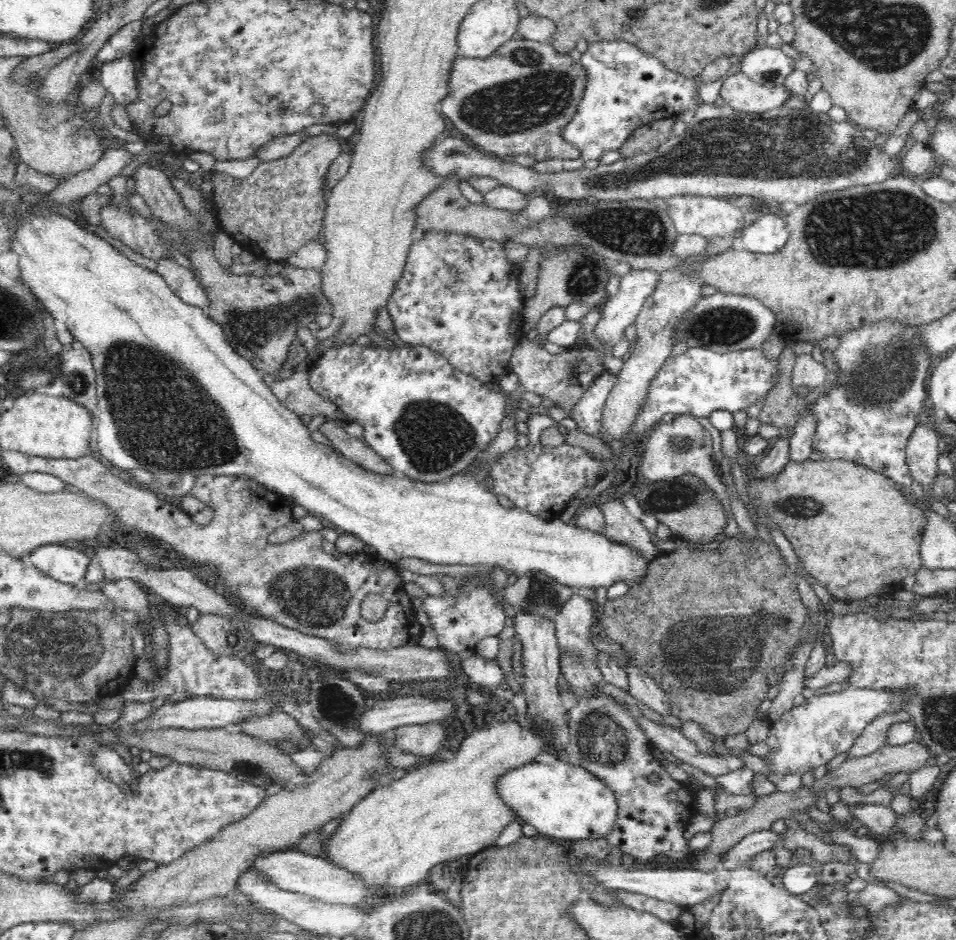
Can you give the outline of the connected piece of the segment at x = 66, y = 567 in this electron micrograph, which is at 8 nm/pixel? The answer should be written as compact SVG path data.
M66 543L38 546L29 552L27 559L50 578L70 585L78 585L90 565L87 552L71 548Z

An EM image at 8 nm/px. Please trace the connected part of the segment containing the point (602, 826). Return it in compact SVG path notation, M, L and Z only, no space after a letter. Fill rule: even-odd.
M557 758L551 764L537 763L536 761L524 762L524 766L516 766L508 772L500 774L494 790L498 793L499 798L513 812L516 812L517 820L521 824L534 827L538 833L546 837L570 841L597 840L606 836L617 820L618 806L612 790L587 770L570 764L566 758L563 760Z

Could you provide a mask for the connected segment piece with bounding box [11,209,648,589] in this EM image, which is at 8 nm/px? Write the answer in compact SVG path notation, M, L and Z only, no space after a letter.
M44 209L41 213L34 215L31 219L26 219L24 226L15 234L11 242L11 249L19 256L19 267L23 282L31 288L35 296L41 301L48 312L54 319L62 321L68 327L68 332L76 341L88 350L93 361L95 369L95 378L97 379L97 404L96 414L97 422L97 446L101 459L107 463L119 475L125 477L130 470L140 470L144 468L152 473L176 472L184 474L191 472L194 475L214 475L214 476L232 476L248 477L258 481L266 489L274 491L284 498L291 498L298 505L303 506L306 510L314 512L321 518L326 518L333 522L338 528L345 530L347 534L352 534L363 540L365 544L370 544L378 550L379 557L384 560L396 563L399 558L420 558L430 564L480 564L489 567L502 566L507 570L509 576L523 575L528 572L542 572L548 577L556 579L560 584L576 589L579 586L584 588L598 588L598 586L607 586L614 584L616 580L626 579L630 584L635 585L644 578L648 563L644 557L640 557L634 549L624 547L622 543L609 541L603 534L594 533L584 528L580 528L570 522L564 523L562 520L552 519L545 521L530 513L520 510L506 509L498 503L497 496L486 489L486 485L475 478L473 474L457 474L445 482L428 483L415 481L410 478L395 478L384 474L369 472L362 466L355 464L344 458L336 452L332 446L318 444L310 437L306 425L302 423L299 415L280 403L271 389L264 383L262 372L256 369L246 358L240 357L230 346L224 337L224 332L219 324L208 319L204 310L199 306L192 306L185 303L179 296L173 293L173 290L164 281L164 277L155 271L151 271L137 264L135 261L128 259L120 250L116 249L106 240L98 237L94 233L88 232L78 224L68 218L62 217L57 212Z

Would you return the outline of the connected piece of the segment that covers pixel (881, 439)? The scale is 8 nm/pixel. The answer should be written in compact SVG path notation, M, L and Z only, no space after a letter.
M884 320L880 324L874 324L874 326L862 326L862 330L852 330L848 334L844 334L842 338L839 338L838 349L833 353L836 357L836 366L832 369L839 374L839 380L837 381L838 386L828 392L825 396L822 396L816 404L808 407L807 410L813 412L819 420L817 432L813 438L813 448L817 448L822 452L822 458L830 460L844 460L854 462L856 465L861 465L866 468L870 468L891 478L896 484L901 485L903 489L906 489L909 492L912 492L912 477L907 466L907 457L906 457L906 447L911 434L914 432L914 429L917 427L916 419L914 416L918 412L922 412L924 409L924 402L928 400L926 388L924 388L924 380L928 377L928 367L930 366L929 354L925 352L925 348L921 344L921 339L917 336L918 328L914 326L903 326L900 323L889 322L889 320Z

